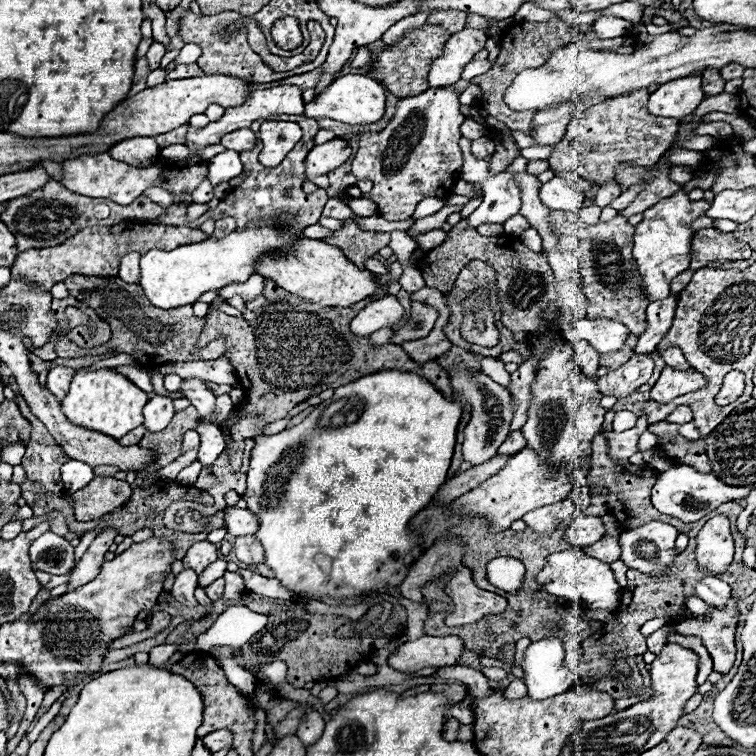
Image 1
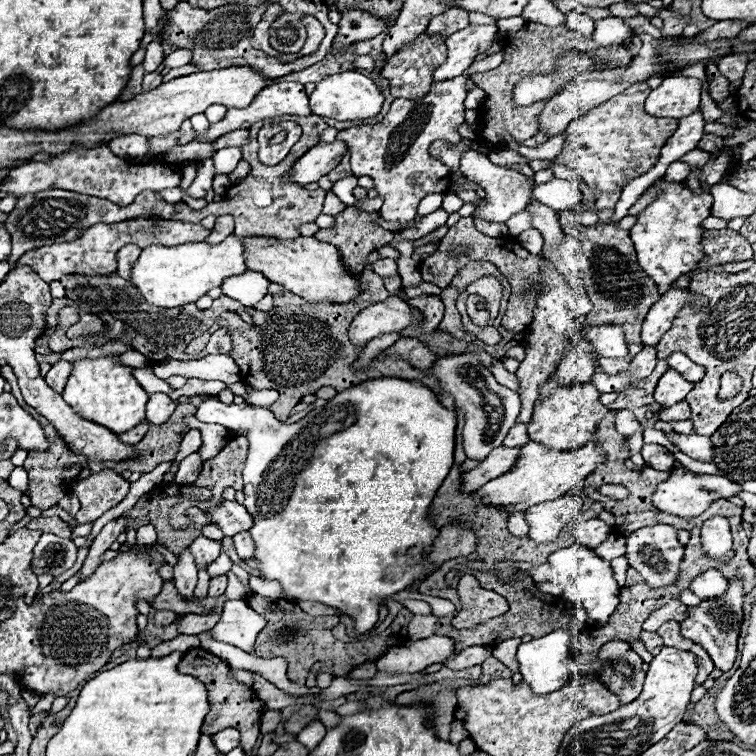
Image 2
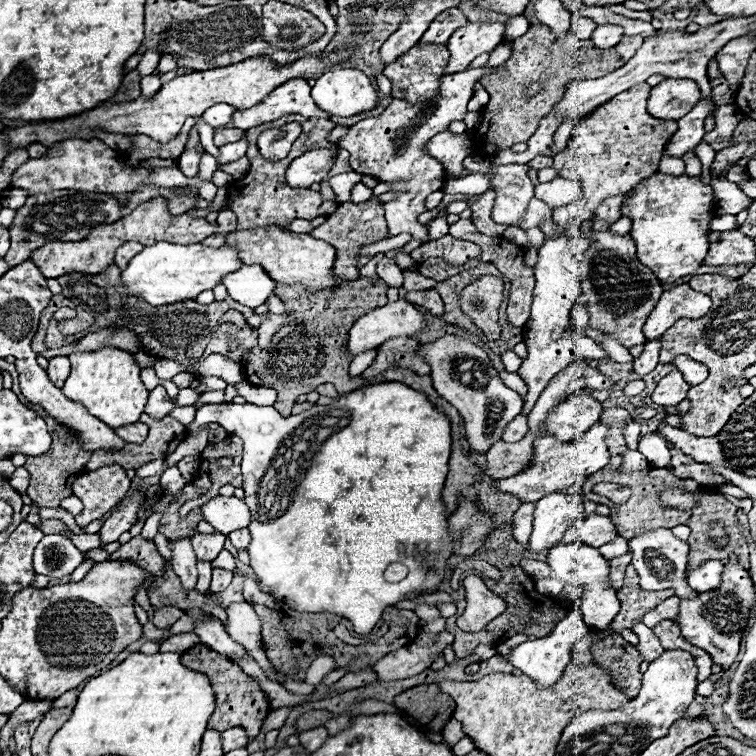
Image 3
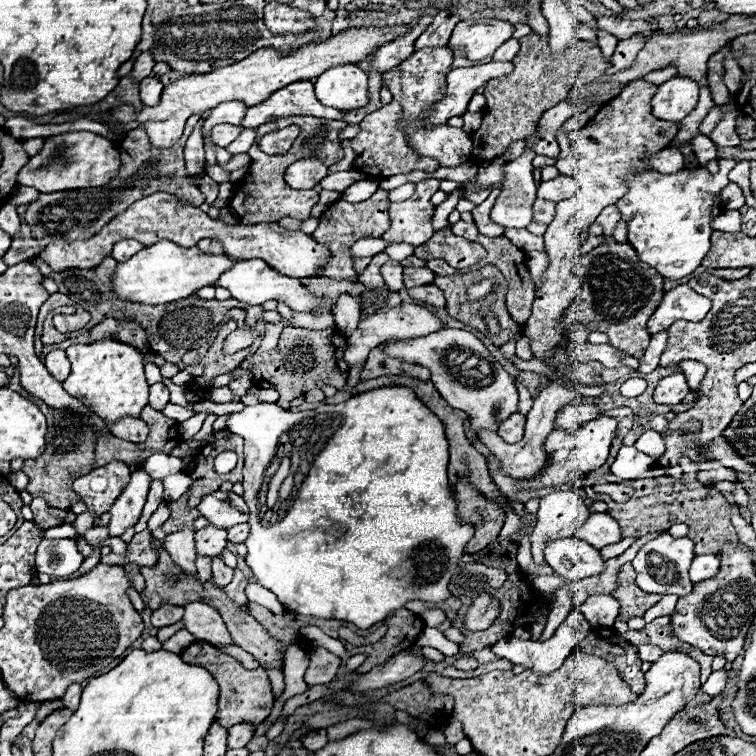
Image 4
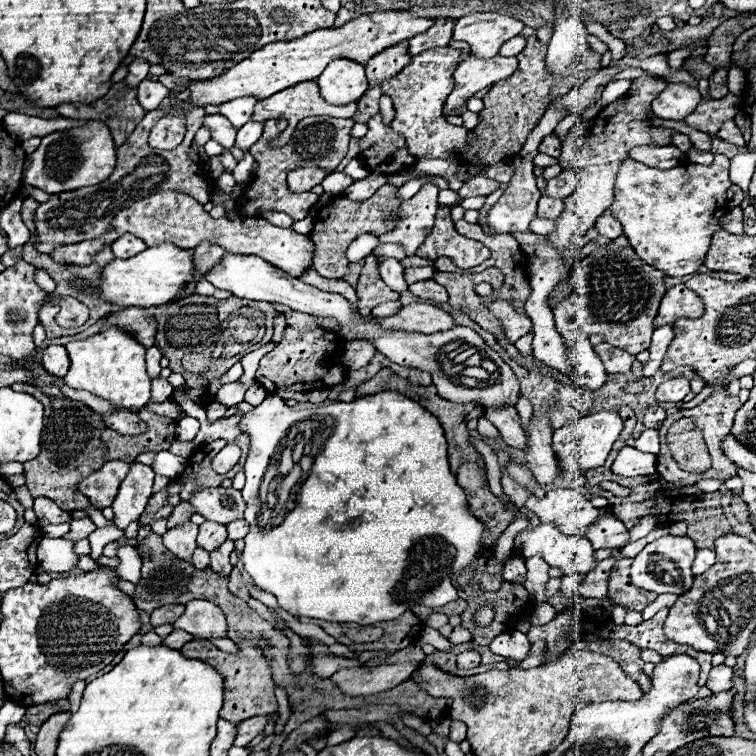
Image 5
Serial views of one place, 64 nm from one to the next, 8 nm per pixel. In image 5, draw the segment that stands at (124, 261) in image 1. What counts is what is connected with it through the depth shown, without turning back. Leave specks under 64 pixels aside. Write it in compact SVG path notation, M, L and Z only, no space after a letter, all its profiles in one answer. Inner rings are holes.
M124 234L124 236L120 236L118 240L112 242L112 252L114 252L116 258L132 258L146 248L148 246L140 238L136 238L134 234Z

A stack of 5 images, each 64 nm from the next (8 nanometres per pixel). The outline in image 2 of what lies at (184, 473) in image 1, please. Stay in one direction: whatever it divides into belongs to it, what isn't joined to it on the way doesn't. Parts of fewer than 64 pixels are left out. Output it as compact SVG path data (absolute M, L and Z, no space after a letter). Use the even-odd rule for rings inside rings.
M197 452L188 455L179 463L175 482L179 485L193 484L202 469L202 465L203 461Z

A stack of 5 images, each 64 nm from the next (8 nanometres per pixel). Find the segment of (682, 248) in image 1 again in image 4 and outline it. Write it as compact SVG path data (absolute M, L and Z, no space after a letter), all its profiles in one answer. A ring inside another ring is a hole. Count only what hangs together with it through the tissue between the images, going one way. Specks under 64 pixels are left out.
M720 158L718 160L718 172L712 174L706 168L696 168L696 170L680 170L674 174L660 174L656 170L630 170L626 176L626 188L628 192L616 202L622 220L628 224L628 236L630 244L638 252L640 260L656 268L664 278L678 280L688 274L692 274L704 260L704 256L710 250L710 234L714 232L712 222L722 214L722 208L718 204L722 188L728 186L728 172L734 168L736 160Z

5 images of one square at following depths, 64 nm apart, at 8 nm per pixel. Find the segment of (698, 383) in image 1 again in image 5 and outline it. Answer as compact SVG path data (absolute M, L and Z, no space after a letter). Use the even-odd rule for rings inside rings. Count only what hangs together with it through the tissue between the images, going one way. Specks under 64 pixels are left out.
M672 378L658 388L656 398L658 402L682 402L688 392L690 392L690 382L686 378Z

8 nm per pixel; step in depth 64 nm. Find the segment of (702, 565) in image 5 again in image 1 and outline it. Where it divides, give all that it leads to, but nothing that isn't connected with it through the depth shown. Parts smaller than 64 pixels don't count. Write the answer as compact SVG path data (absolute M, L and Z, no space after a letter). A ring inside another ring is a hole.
M706 576L696 584L696 594L706 604L724 606L724 600L730 598L731 588L727 583L722 582L718 576Z

